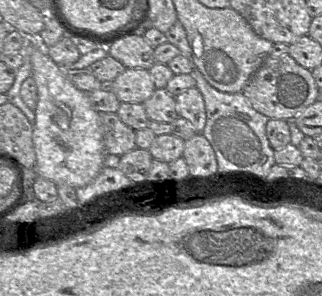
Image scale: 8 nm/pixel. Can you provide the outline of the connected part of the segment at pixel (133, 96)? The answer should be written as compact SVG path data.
M126 68L109 84L109 89L120 102L143 104L156 87L148 69Z

